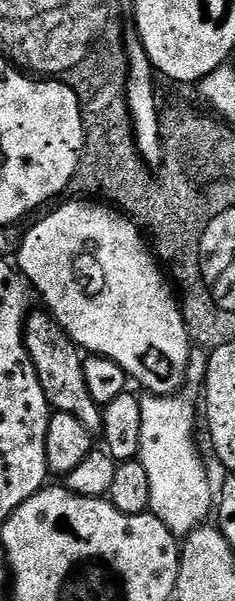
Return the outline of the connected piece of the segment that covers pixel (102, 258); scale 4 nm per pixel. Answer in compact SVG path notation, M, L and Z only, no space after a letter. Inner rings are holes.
M102 201L71 202L75 203L60 202L58 204L60 207L56 211L48 210L46 212L48 215L44 219L36 218L34 220L36 223L31 228L29 226L26 228L23 244L17 256L18 270L33 288L34 294L36 291L43 298L42 306L50 311L51 316L59 322L63 327L63 332L75 342L76 347L82 349L84 352L93 355L104 355L113 361L117 361L117 365L121 365L121 369L125 369L128 380L135 382L136 379L144 387L142 389L144 392L152 395L174 395L182 392L184 390L182 387L185 387L187 383L187 370L189 369L189 361L191 360L191 352L193 350L191 335L187 332L187 326L183 320L183 309L180 300L177 298L164 268L157 262L144 232L140 231L137 224L132 219L128 219L122 211Z

